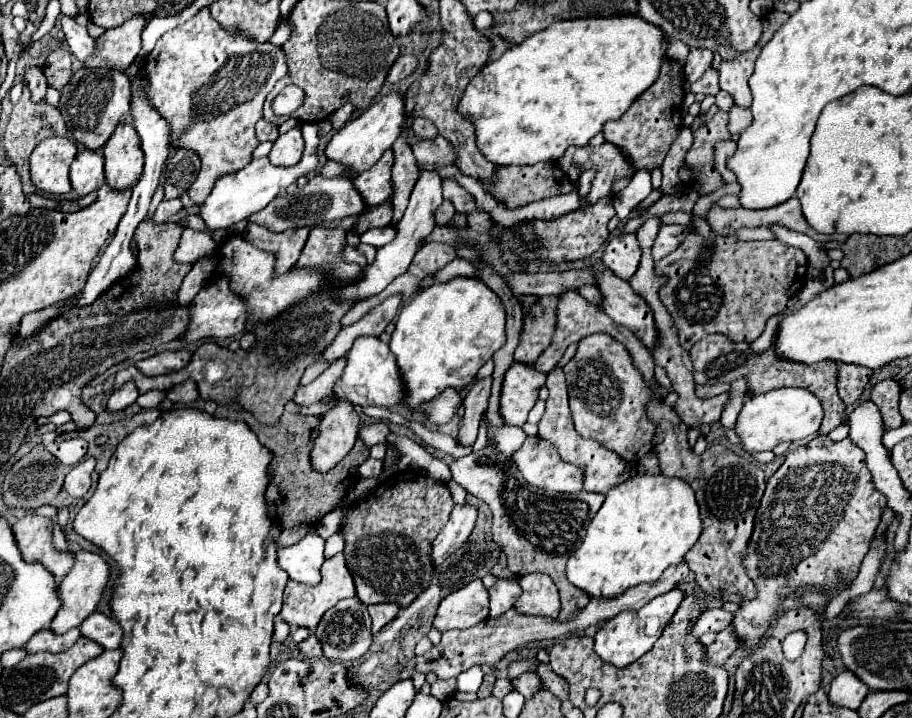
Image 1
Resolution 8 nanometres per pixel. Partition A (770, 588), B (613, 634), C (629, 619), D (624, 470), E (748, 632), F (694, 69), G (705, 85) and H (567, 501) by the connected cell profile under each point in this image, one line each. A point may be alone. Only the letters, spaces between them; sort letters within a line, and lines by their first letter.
A E
B C
D
F
G
H

